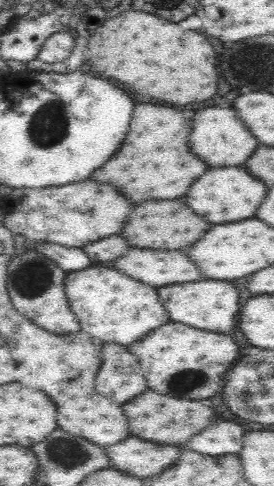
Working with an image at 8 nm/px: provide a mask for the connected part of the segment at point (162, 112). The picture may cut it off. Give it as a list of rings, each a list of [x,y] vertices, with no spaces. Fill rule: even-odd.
[[[136,104],[130,132],[126,134],[120,150],[100,170],[94,170],[92,180],[114,186],[134,204],[150,198],[170,200],[184,196],[188,186],[206,172],[204,162],[190,152],[188,134],[190,122],[182,118],[180,112],[166,106]]]

